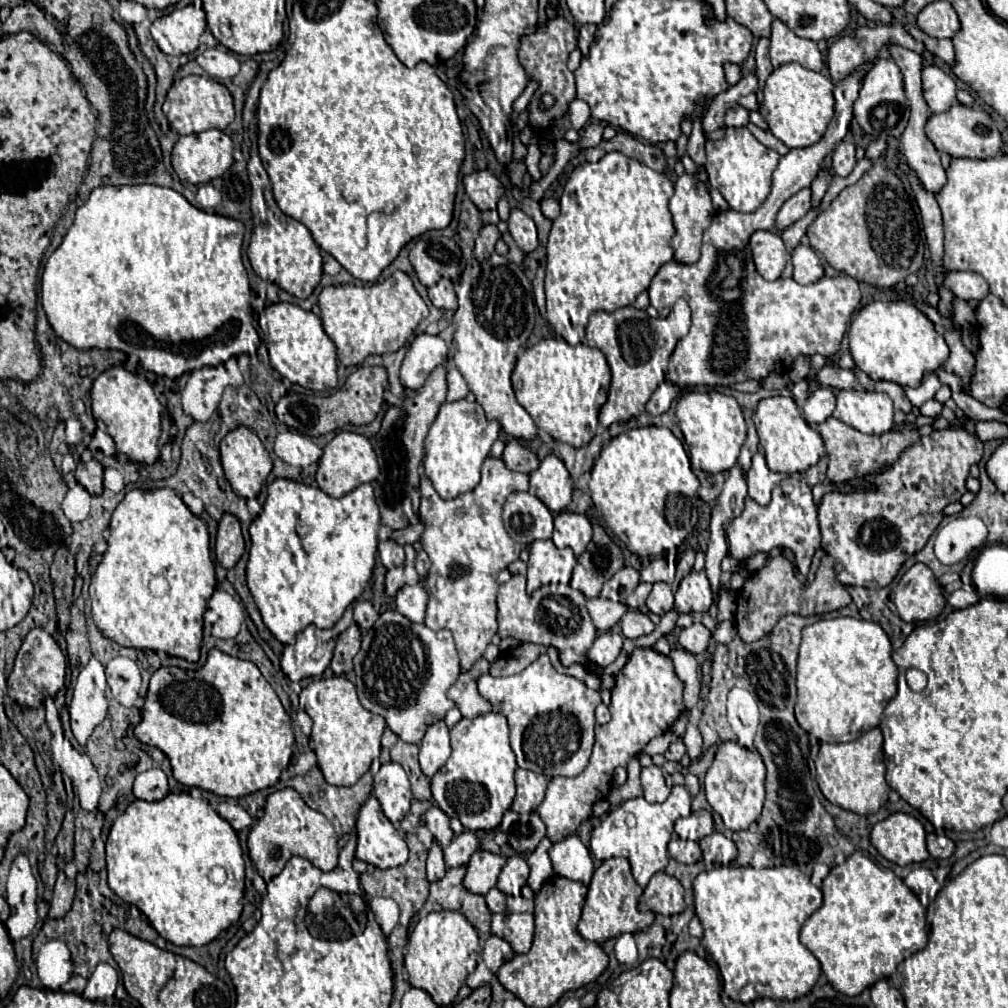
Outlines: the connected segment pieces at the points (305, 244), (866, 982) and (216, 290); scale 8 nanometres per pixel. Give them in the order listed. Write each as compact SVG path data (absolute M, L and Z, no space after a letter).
M253 142L251 148L251 160L249 160L249 180L251 180L251 212L253 212L253 236L247 250L247 256L251 260L253 270L269 282L275 282L279 288L287 290L289 294L297 298L309 298L309 294L315 290L323 276L323 260L319 246L315 244L311 232L297 220L285 216L271 192L269 176L259 160L257 144Z
M861 850L829 870L821 892L823 906L803 924L801 944L815 954L837 992L857 996L877 980L889 978L907 956L925 948L923 904L893 870L877 866Z
M153 184L141 186L101 186L95 188L89 200L77 210L73 226L67 230L61 246L49 256L43 276L41 276L41 304L47 312L49 324L65 342L75 348L115 348L125 354L137 354L143 368L151 370L159 376L179 378L183 372L191 372L203 366L219 366L227 362L231 356L253 354L259 346L259 334L253 326L253 310L251 310L251 288L243 260L241 260L241 244L243 244L245 226L239 220L209 214L191 206L179 192L171 188L161 188Z

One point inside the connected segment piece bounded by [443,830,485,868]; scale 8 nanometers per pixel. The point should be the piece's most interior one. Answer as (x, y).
(458, 853)

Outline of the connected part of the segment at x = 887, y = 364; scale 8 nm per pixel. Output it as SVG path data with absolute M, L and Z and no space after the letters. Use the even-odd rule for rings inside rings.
M877 300L863 306L849 326L849 348L857 368L871 380L889 380L911 388L917 388L923 376L943 366L949 356L945 338L935 332L933 322L913 304L903 300Z

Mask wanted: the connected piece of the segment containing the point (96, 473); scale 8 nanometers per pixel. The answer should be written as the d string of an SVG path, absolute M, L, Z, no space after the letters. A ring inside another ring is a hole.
M97 460L79 462L75 470L77 482L81 482L89 494L101 494L103 492L103 466Z

